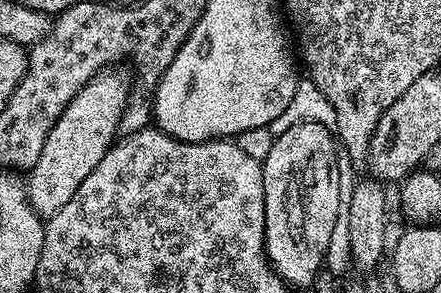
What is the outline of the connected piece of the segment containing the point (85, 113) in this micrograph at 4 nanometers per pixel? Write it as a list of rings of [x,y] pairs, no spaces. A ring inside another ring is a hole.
[[[106,69],[75,96],[63,109],[59,121],[47,133],[47,141],[43,141],[43,153],[39,153],[39,161],[27,172],[27,190],[29,203],[38,215],[48,217],[59,213],[71,197],[75,197],[75,189],[87,181],[87,176],[99,161],[109,152],[121,131],[121,118],[125,115],[125,106],[129,103],[129,79],[121,69]]]

